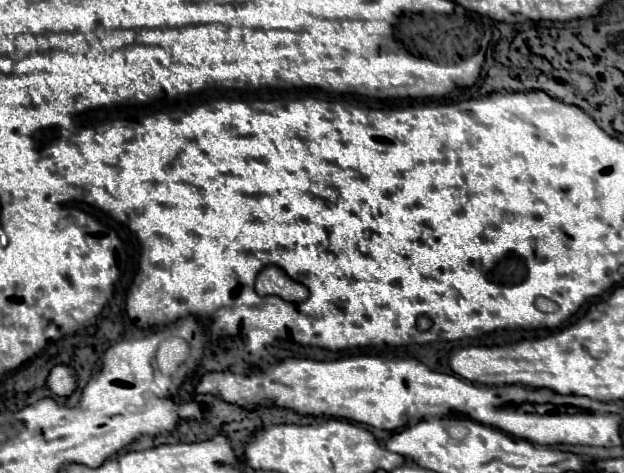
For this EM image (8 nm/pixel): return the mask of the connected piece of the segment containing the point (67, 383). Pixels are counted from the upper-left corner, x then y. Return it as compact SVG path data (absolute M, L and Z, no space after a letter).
M58 363L50 369L44 385L58 397L70 397L78 389L78 373L72 365Z

